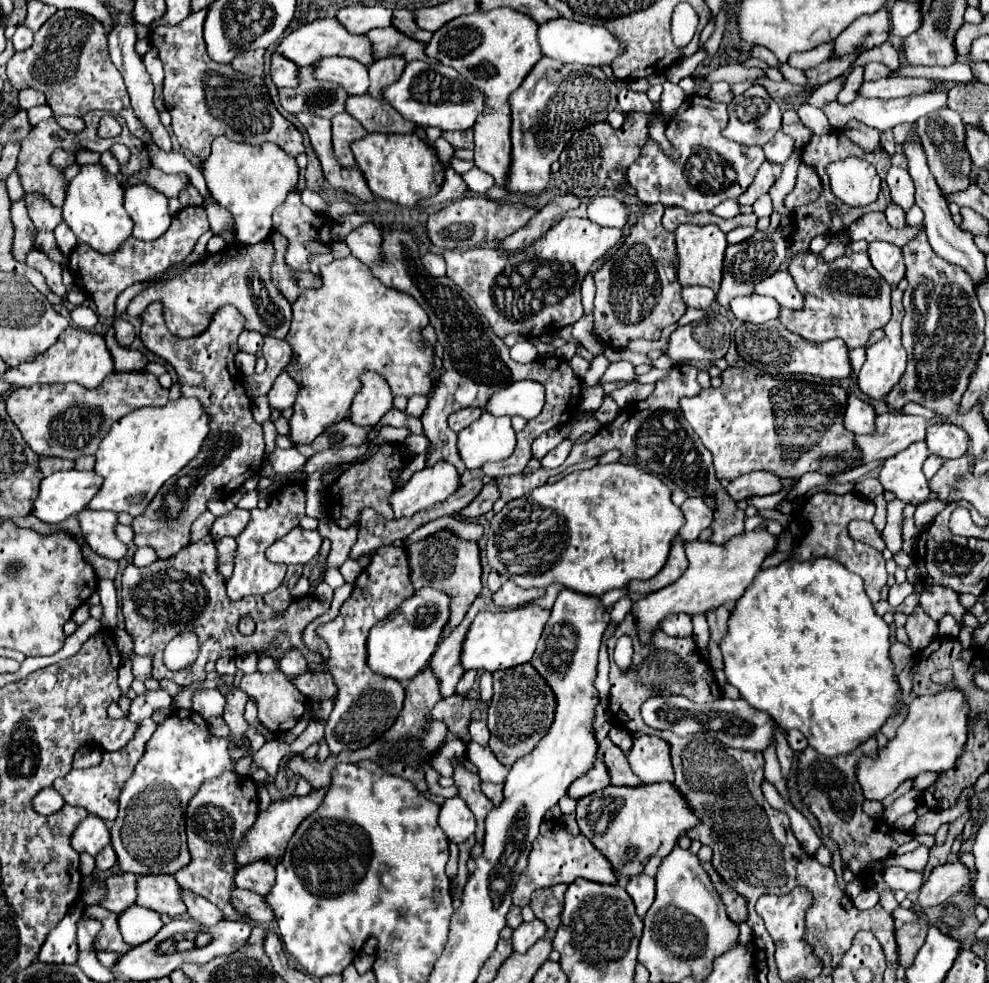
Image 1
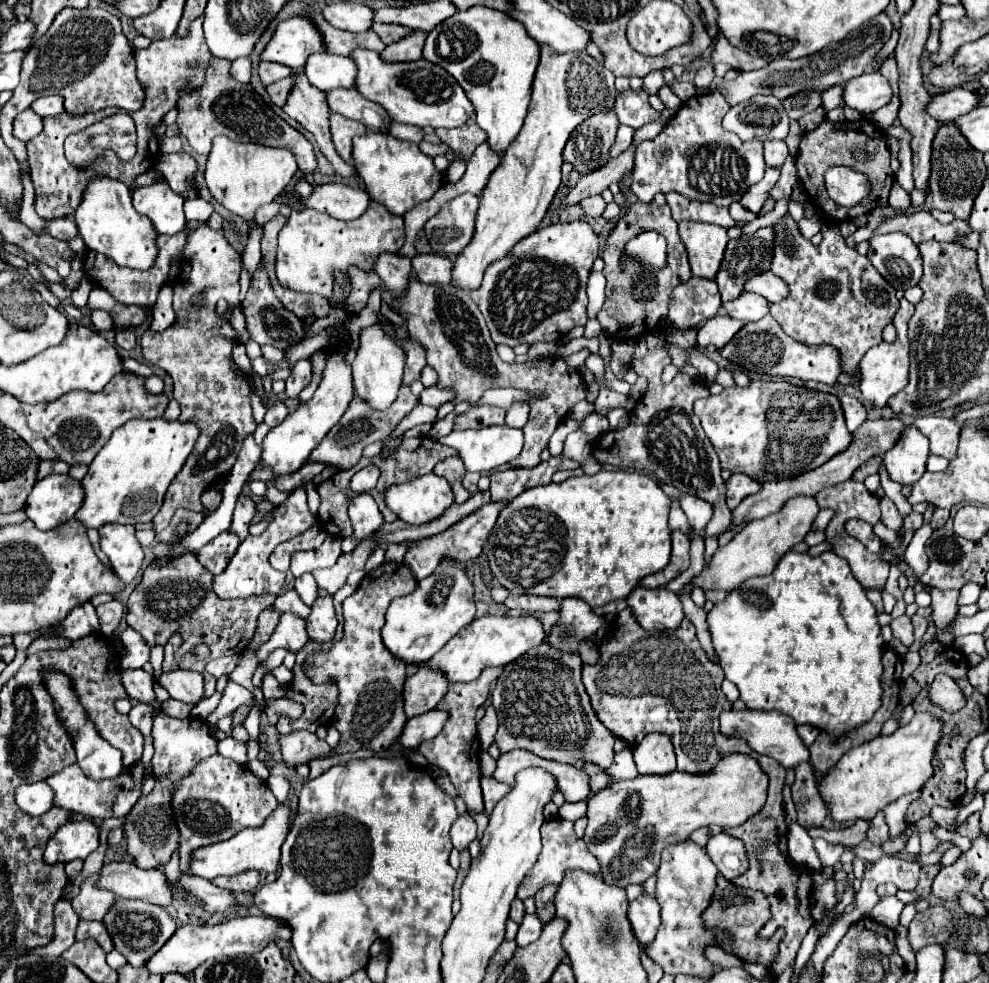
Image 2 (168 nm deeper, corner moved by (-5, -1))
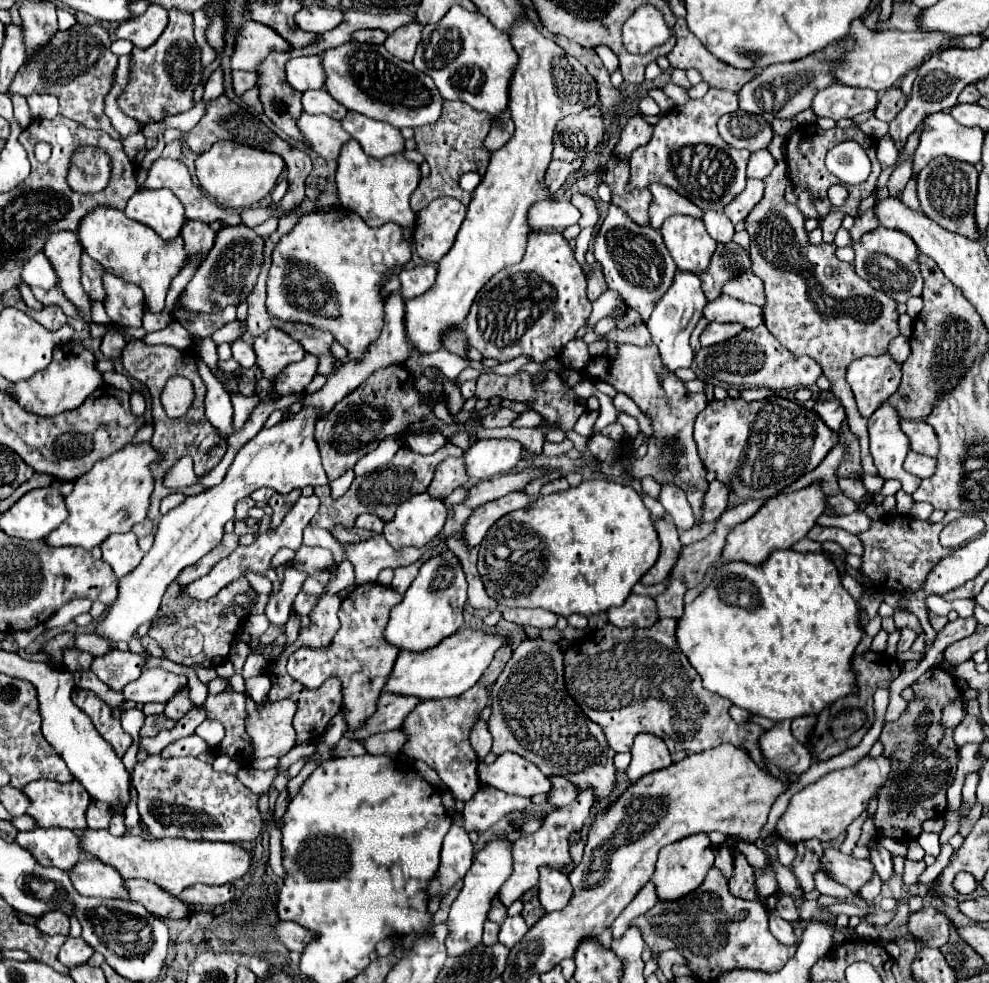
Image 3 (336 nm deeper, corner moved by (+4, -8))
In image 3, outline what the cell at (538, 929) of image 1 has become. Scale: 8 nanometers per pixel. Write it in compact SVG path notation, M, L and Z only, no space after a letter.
M507 916L505 922L499 928L499 942L505 944L507 948L513 948L525 934L527 934L527 924L523 920L523 916Z

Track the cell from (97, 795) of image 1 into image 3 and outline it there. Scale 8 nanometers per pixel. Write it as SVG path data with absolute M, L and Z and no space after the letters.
M35 780L23 788L23 794L29 798L27 814L37 822L39 828L59 826L59 828L69 828L69 830L81 830L87 826L85 810L91 804L91 796L83 788L83 784L79 784L77 780L73 780L71 784L59 784L59 782L51 782L51 780Z

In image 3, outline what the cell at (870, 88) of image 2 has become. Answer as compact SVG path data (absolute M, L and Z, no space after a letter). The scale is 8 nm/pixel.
M833 84L815 94L811 110L815 112L815 116L833 118L837 122L841 118L855 118L861 112L871 112L875 104L877 104L875 90Z

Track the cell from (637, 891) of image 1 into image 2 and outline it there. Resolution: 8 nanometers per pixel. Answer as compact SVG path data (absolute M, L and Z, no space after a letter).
M642 893L638 899L634 899L630 903L628 919L632 923L636 939L640 941L642 947L646 947L654 939L654 935L660 927L660 905L658 905L656 897Z

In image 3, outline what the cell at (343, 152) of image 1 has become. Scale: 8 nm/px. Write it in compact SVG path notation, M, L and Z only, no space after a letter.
M303 112L297 120L297 128L307 140L307 146L325 160L337 160L341 146L351 138L343 130L339 120L323 114L307 114Z

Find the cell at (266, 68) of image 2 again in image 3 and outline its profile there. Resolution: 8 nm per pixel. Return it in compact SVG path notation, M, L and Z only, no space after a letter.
M231 72L233 78L233 90L237 96L241 96L245 90L253 88L257 84L257 74L255 72Z

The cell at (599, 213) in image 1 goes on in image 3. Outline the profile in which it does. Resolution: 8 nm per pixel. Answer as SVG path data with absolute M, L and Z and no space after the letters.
M541 200L535 202L527 212L527 222L531 230L563 230L567 226L577 224L579 210L565 200Z

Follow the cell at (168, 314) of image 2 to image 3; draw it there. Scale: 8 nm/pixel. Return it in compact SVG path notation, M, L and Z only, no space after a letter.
M99 208L81 222L77 236L83 250L107 272L139 286L147 294L145 300L149 304L149 312L161 312L165 308L165 294L171 286L171 280L187 264L181 234L175 240L159 240L155 230L127 218L123 210Z

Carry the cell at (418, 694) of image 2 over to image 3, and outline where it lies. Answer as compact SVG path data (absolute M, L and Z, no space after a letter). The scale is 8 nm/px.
M381 694L379 696L379 708L375 710L375 716L371 716L371 720L367 720L367 728L363 728L363 732L355 732L355 736L351 736L353 740L365 740L371 734L379 734L379 732L389 732L389 730L397 730L405 716L417 706L419 700L411 698L411 696L397 696L397 694Z

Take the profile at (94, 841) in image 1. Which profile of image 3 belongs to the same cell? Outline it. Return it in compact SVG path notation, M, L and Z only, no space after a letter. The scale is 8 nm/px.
M35 828L17 832L15 842L27 848L39 864L57 866L61 870L71 870L81 854L77 836L65 828Z

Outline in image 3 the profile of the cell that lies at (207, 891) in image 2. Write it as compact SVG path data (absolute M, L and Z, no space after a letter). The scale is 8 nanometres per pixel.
M125 880L129 900L139 902L159 918L185 918L187 916L187 904L177 900L175 896L167 894L159 886L145 882L145 880Z

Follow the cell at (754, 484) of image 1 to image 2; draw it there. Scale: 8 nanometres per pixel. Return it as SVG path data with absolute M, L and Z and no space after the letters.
M732 475L726 481L726 503L730 509L736 509L740 505L740 501L752 493L758 493L762 489L762 485L758 481L754 481L752 477L744 477L744 475Z

